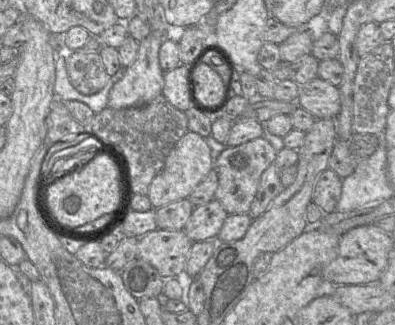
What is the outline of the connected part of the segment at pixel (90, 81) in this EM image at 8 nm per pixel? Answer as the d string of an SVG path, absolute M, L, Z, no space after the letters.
M72 51L66 60L66 69L72 86L85 95L100 91L110 78L99 51Z

